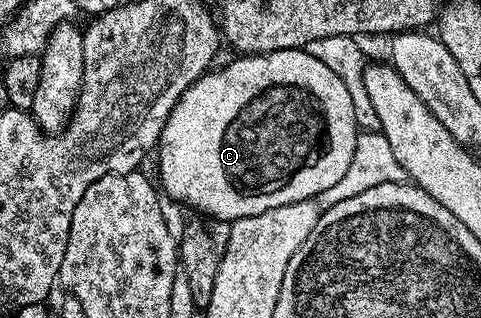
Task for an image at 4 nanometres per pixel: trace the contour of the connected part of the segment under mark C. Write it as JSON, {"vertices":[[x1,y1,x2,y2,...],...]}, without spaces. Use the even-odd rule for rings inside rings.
{"vertices":[[304,48,279,49,277,52,242,55,242,60,233,60,226,68,218,72,209,70,204,76,198,76,187,91,181,93,177,104,163,126,159,147,155,156,161,159,161,184,165,192,173,200,181,204,190,204,217,220,232,222,242,220,255,214,263,214,275,206,283,206,291,202,299,202,303,198,320,197,321,192,332,193,333,187,343,174,347,174,347,166,351,166,351,158,355,154,355,142,359,135,359,125,355,116,355,108,348,95,343,79,335,74,331,67,324,65,319,58,312,57]]}

